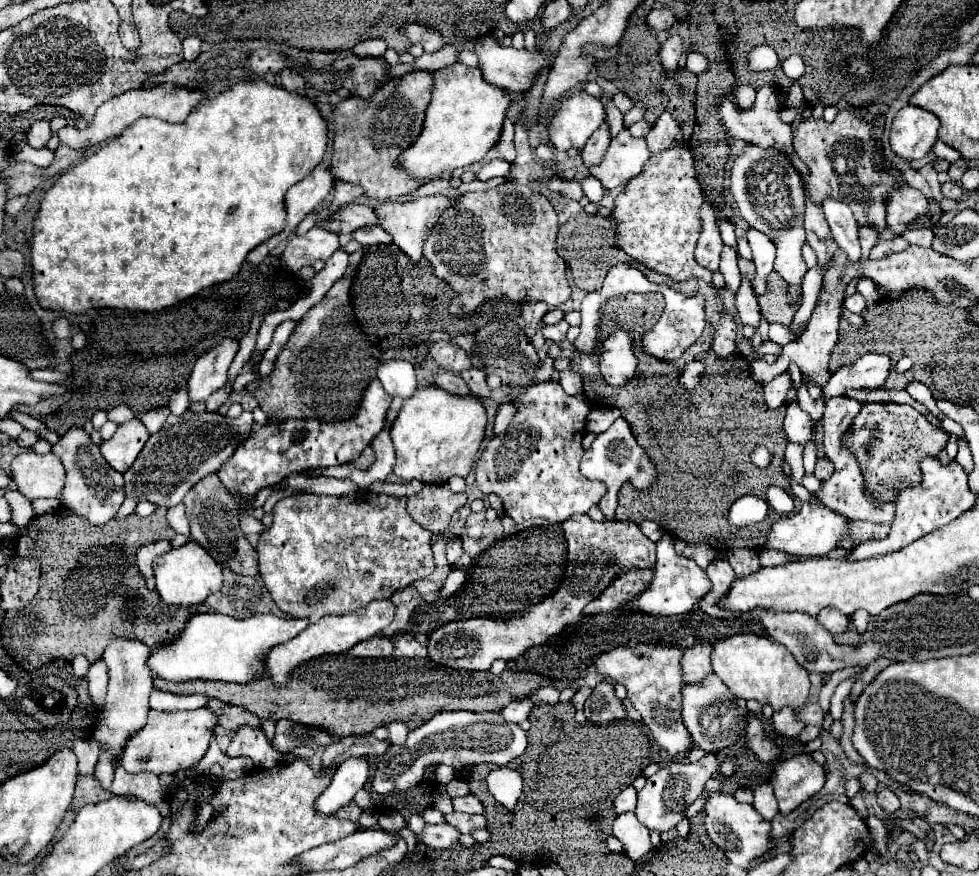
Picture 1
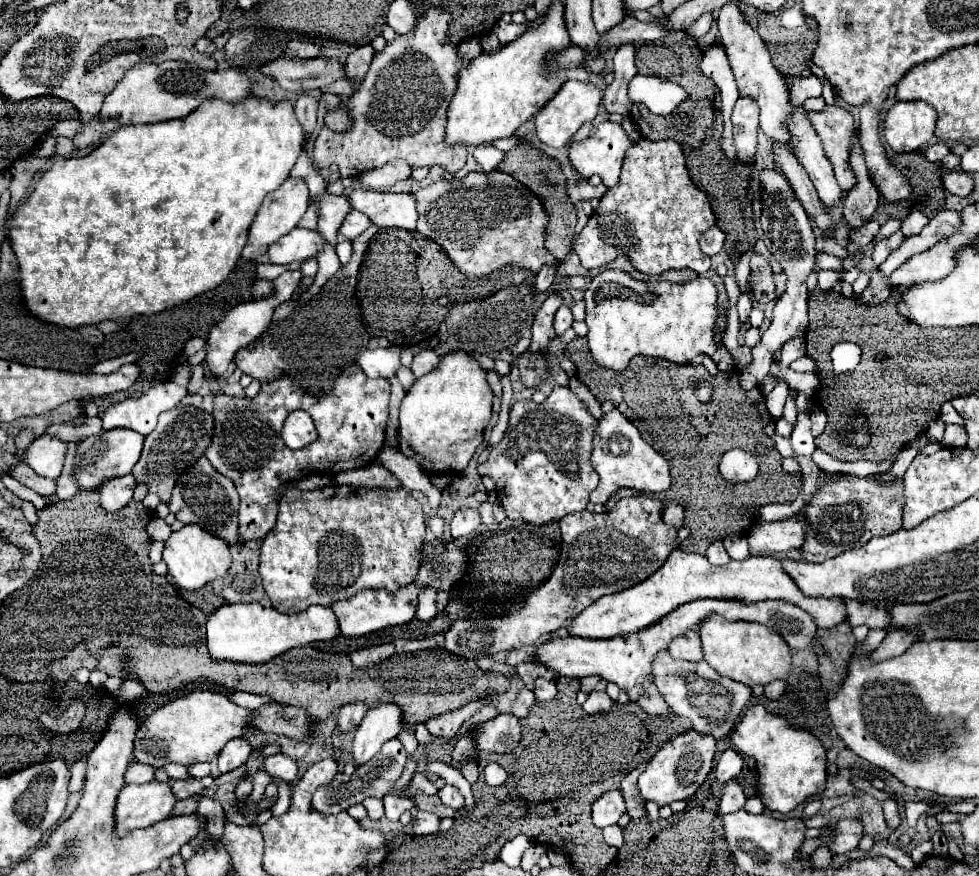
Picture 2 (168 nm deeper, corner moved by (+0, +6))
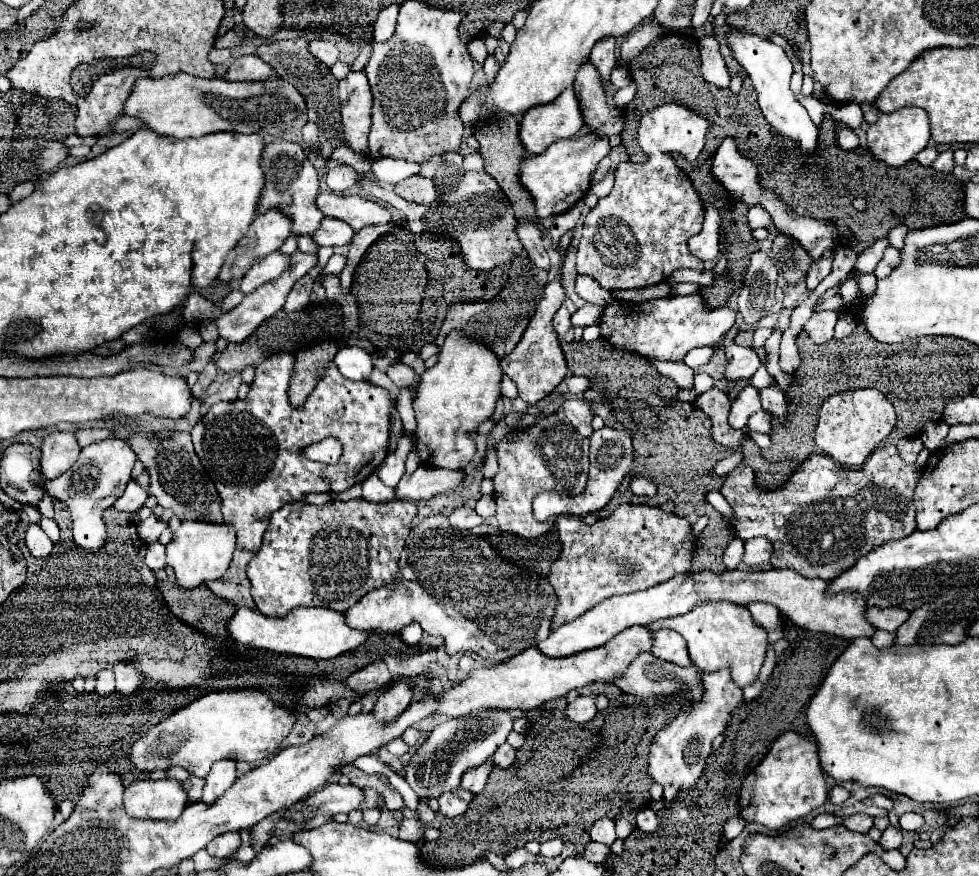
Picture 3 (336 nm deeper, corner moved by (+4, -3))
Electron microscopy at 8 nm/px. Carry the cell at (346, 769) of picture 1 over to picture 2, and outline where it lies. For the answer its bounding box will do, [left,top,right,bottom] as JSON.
[351,705,401,765]

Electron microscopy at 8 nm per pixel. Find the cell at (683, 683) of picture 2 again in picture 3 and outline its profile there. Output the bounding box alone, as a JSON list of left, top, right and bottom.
[615,652,703,702]

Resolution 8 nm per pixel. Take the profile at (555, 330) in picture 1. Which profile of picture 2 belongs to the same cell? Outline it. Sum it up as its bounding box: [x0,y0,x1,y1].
[553,305,573,337]

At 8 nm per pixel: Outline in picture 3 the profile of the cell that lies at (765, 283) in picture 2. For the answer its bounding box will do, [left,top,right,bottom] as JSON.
[739,252,777,324]

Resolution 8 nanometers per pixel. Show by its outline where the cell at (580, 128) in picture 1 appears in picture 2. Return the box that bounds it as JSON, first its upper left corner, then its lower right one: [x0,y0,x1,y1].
[535,81,601,149]

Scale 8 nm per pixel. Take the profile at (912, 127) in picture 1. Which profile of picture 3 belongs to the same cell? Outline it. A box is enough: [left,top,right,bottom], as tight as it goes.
[867,108,929,168]

